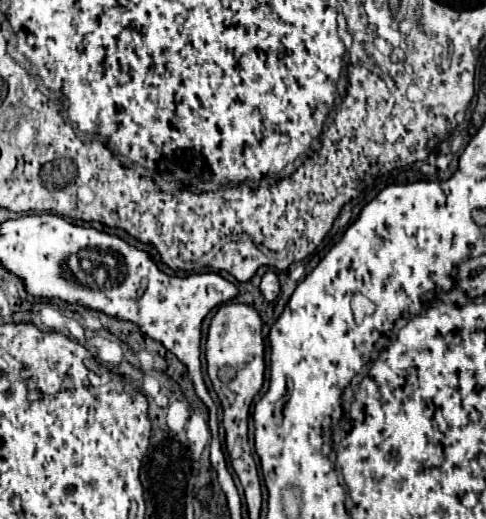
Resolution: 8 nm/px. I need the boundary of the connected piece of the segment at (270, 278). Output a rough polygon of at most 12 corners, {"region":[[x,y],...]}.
{"region":[[277,273],[263,275],[261,293],[267,301],[279,295]]}

